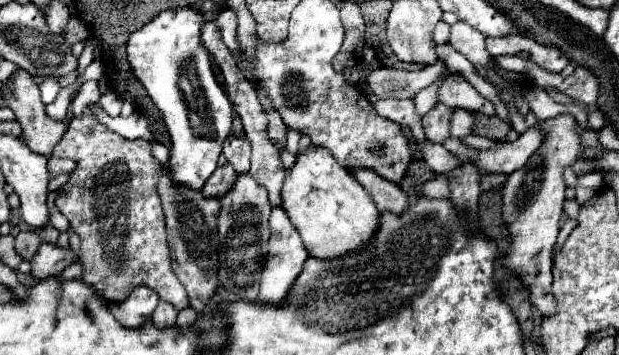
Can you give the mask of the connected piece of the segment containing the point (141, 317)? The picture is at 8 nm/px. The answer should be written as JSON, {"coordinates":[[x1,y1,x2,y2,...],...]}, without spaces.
{"coordinates":[[138,286,130,294,130,298,126,298,118,306,114,306,112,314,118,318,118,322,122,322,122,326,138,328,152,318,154,310,158,306,158,300,160,298,158,298,158,294,154,294,154,290,150,290,146,286]]}

